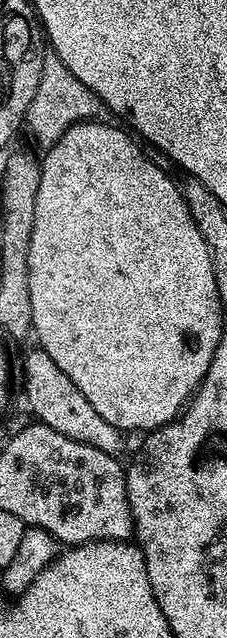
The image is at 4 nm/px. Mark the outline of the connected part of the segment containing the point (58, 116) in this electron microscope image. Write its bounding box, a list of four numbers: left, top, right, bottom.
[26,50,102,150]

